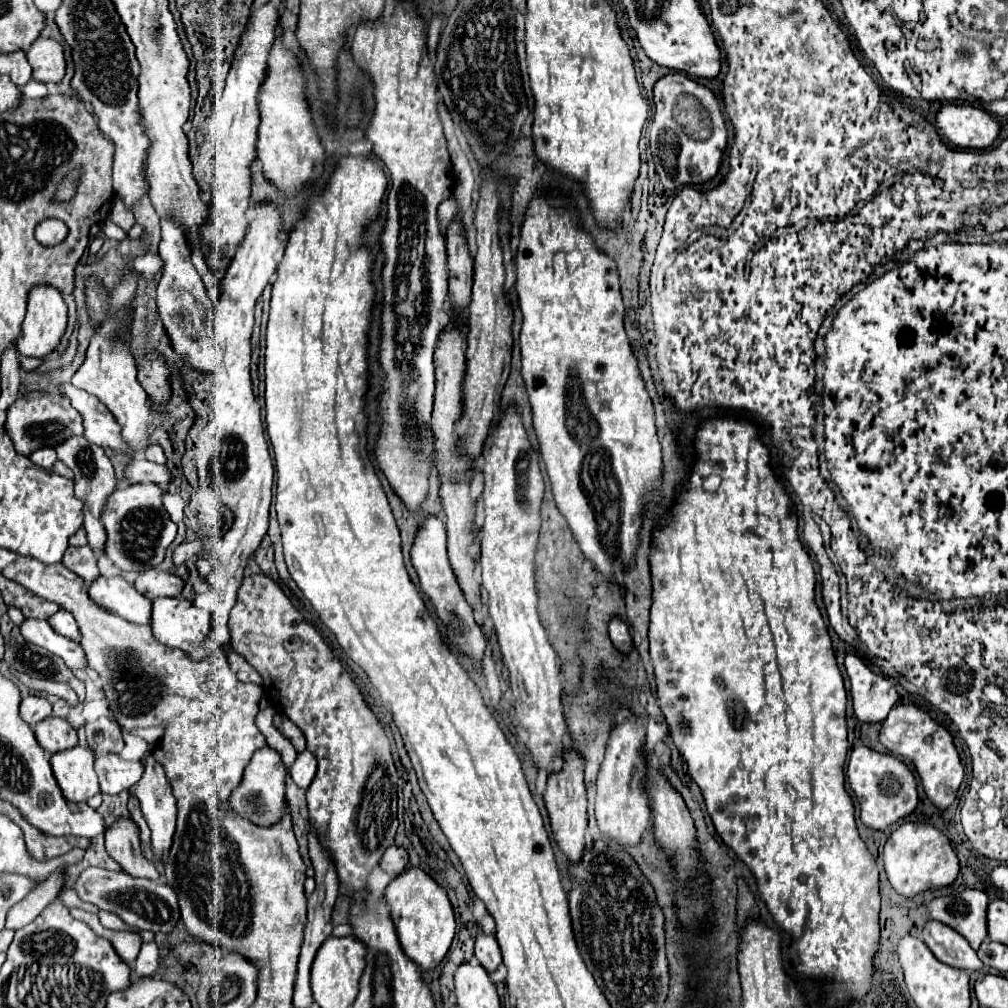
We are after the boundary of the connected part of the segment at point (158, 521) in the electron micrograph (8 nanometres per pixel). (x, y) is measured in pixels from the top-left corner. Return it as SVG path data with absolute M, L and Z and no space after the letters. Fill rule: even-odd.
M136 483L116 489L102 511L106 529L106 557L124 573L142 573L162 563L168 545L176 537L176 523L162 509L162 489L154 483Z

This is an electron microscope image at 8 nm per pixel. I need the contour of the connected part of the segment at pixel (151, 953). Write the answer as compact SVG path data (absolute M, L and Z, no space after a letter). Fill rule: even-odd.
M154 941L144 943L141 946L140 953L136 959L136 975L150 977L154 975L156 967L159 966L159 947Z

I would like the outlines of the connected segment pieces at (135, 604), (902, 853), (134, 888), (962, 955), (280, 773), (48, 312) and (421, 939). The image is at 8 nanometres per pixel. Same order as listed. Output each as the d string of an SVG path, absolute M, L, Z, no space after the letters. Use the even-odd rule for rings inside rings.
M100 575L88 587L90 599L102 609L114 611L116 615L128 619L130 623L148 625L152 613L152 601L134 589L122 575L106 577Z
M902 823L884 845L884 869L892 887L904 895L914 897L928 889L940 889L954 883L960 871L960 861L948 837L930 823Z
M86 867L78 879L74 881L74 891L82 901L94 903L98 909L116 913L124 923L136 927L136 929L148 929L148 931L162 931L170 933L174 925L180 921L180 909L178 899L172 887L164 883L156 883L152 879L136 879L130 877L124 871L108 871L102 867Z
M928 921L922 929L922 941L934 953L934 957L950 967L976 971L982 967L976 951L966 943L962 935L958 935L952 927L946 927L938 921Z
M264 747L264 749L256 751L244 769L242 783L230 795L230 809L236 811L238 815L244 815L246 821L260 825L260 827L262 825L270 827L270 825L278 823L286 815L286 795L284 795L284 777L286 775L288 775L288 771L286 771L280 755L274 749Z
M38 285L28 295L28 311L26 311L26 317L22 323L22 333L16 341L16 349L24 357L44 359L48 353L52 353L60 345L60 339L66 333L66 325L68 325L68 307L66 307L62 295L54 287Z
M410 867L390 881L384 895L390 905L390 915L396 925L398 939L400 939L404 953L422 971L434 969L444 959L446 951L450 949L450 943L452 943L454 931L456 931L454 911L452 911L450 899L446 895L446 889L440 887L420 867Z

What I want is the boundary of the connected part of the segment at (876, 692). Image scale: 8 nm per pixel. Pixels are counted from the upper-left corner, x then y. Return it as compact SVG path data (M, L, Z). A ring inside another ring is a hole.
M846 655L846 673L850 677L850 695L854 713L864 723L884 721L898 701L898 693L886 677L872 673L856 655Z

